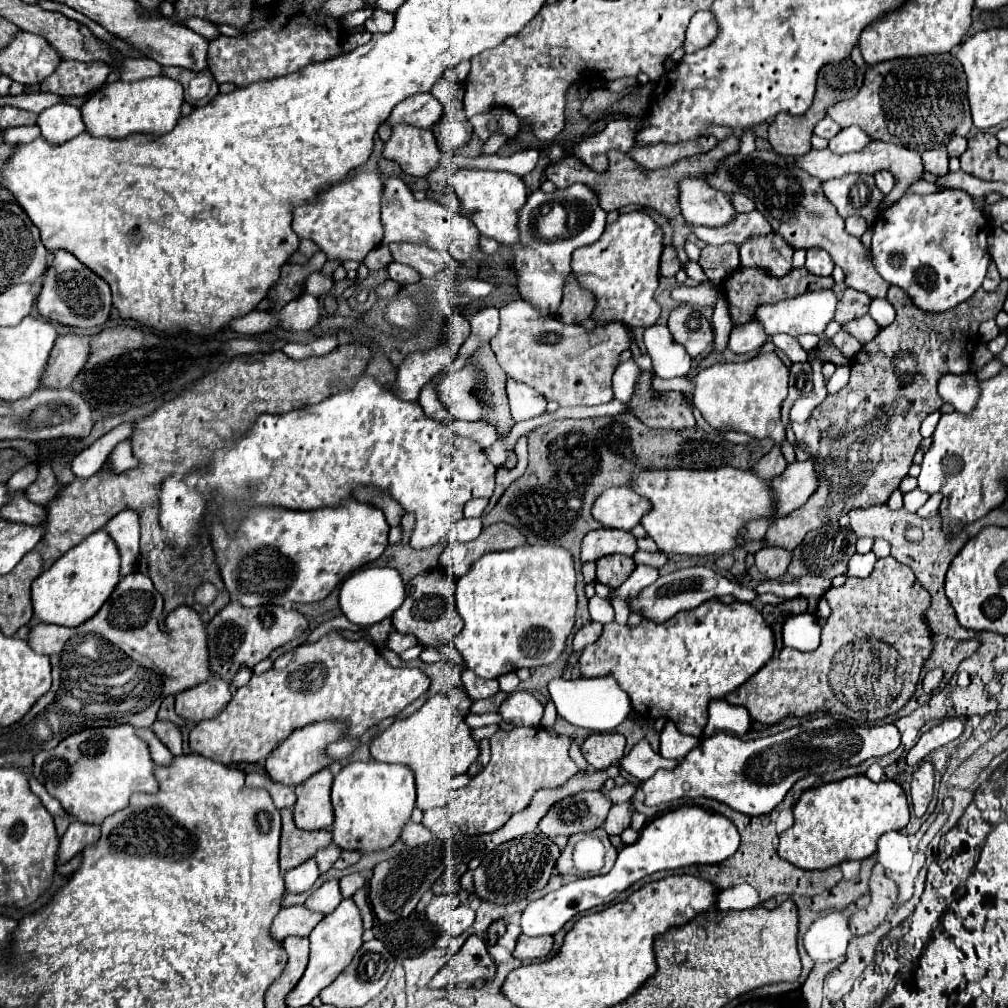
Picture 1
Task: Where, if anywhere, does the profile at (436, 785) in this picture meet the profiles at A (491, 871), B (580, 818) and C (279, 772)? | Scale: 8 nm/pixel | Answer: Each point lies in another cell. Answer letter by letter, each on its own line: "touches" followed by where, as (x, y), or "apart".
A: apart
B: apart
C: apart

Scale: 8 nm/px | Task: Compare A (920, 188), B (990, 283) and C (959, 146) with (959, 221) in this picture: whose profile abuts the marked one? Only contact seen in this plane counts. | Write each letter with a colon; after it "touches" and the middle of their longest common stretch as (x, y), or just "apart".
A: touches (924, 194)
B: touches (986, 274)
C: apart

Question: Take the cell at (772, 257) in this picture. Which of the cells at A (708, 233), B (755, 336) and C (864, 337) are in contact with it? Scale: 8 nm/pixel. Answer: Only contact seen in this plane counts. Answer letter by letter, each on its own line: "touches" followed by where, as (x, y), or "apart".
A: touches (755, 236)
B: apart
C: apart

